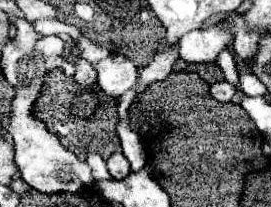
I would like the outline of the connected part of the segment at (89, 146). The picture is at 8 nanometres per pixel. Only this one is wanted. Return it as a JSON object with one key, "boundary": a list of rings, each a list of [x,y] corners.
{"boundary":[[[51,69],[43,77],[43,89],[33,105],[33,115],[45,123],[47,131],[61,137],[59,141],[67,151],[75,153],[83,161],[87,153],[99,153],[103,159],[107,159],[111,153],[121,151],[121,143],[115,133],[117,99],[103,95],[97,85],[81,87],[73,81],[73,77],[63,75],[61,69]]]}

